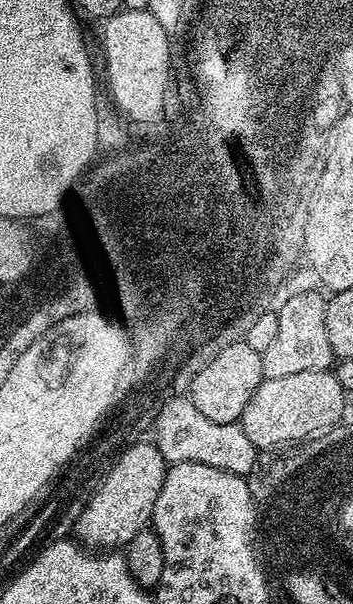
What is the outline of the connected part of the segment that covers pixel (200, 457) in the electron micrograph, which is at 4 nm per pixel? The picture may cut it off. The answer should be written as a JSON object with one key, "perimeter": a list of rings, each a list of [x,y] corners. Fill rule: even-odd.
{"perimeter":[[[187,395],[172,396],[162,402],[153,426],[153,444],[161,451],[164,461],[170,464],[205,463],[240,475],[250,474],[257,456],[256,447],[249,443],[249,435],[245,435],[242,424],[213,423],[213,419],[205,419]]]}

